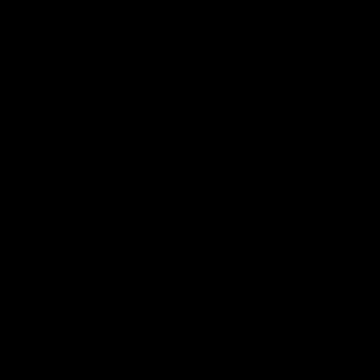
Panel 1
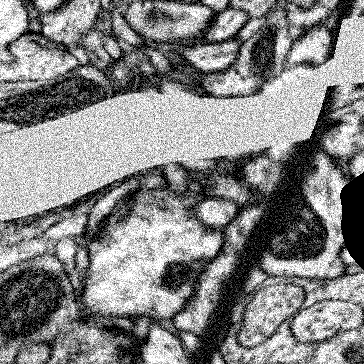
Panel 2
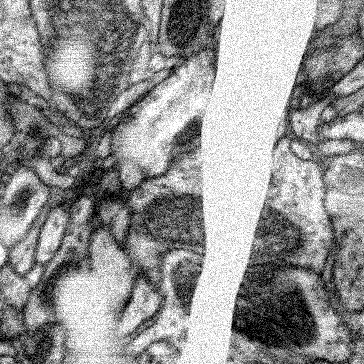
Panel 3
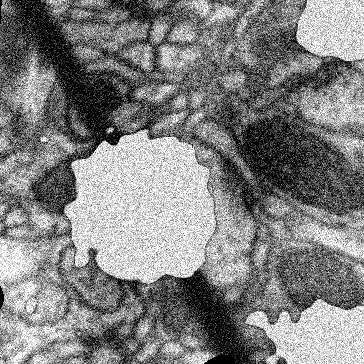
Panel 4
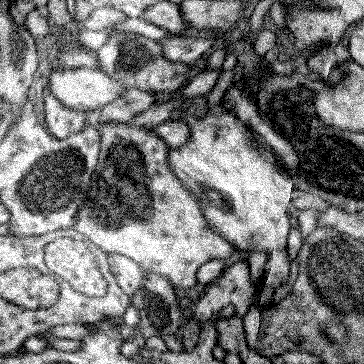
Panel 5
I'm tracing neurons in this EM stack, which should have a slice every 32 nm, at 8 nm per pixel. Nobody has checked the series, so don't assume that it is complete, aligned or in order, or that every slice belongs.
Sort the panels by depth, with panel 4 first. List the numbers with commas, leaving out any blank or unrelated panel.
4, 5, 2, 3

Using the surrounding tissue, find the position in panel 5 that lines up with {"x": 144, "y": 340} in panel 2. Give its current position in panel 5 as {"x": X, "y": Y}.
{"x": 252, "y": 281}

